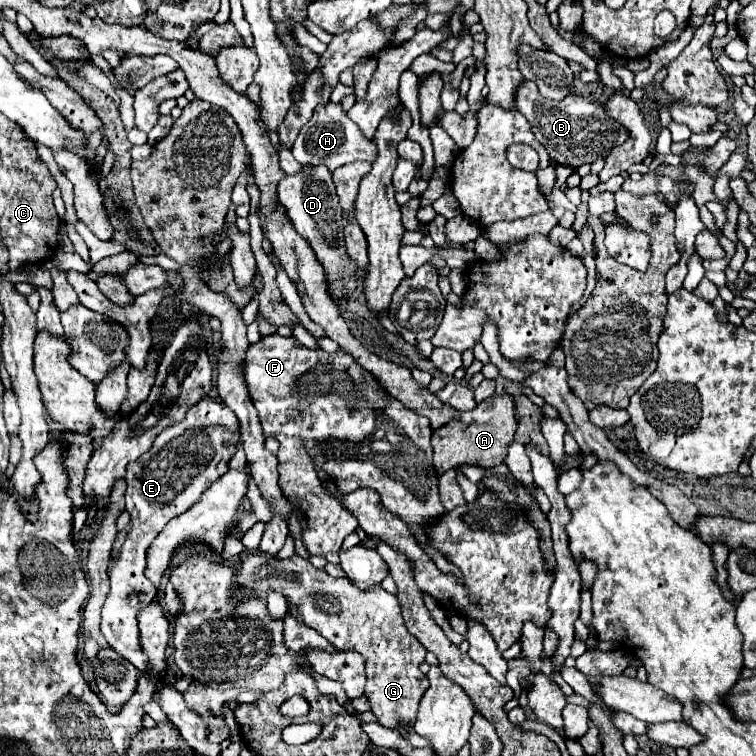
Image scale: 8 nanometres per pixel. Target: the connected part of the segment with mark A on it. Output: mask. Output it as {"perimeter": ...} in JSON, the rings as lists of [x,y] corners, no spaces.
{"perimeter":[[[493,395],[479,403],[473,411],[459,413],[457,419],[433,431],[431,445],[433,445],[433,467],[435,473],[441,477],[443,471],[461,465],[475,465],[475,467],[493,467],[505,461],[505,447],[513,441],[513,433],[517,431],[519,421],[515,419],[515,399],[511,395]]]}

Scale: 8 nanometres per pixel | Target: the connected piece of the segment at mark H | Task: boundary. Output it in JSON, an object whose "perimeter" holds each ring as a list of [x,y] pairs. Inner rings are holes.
{"perimeter":[[[323,103],[323,105],[317,105],[311,119],[303,125],[303,131],[299,131],[295,143],[293,143],[293,157],[303,163],[303,165],[325,165],[329,167],[331,171],[335,171],[337,167],[345,165],[345,163],[351,163],[351,161],[357,161],[357,159],[363,159],[363,161],[373,161],[375,159],[375,143],[373,141],[367,141],[363,137],[363,133],[359,131],[359,127],[345,115],[341,103]]]}

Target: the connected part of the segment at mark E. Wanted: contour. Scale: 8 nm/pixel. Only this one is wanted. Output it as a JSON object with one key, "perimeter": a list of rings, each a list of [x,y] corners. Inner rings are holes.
{"perimeter":[[[205,397],[195,407],[187,411],[187,419],[167,427],[157,435],[153,447],[127,465],[127,491],[125,509],[131,513],[133,527],[121,547],[119,561],[109,563],[111,591],[103,605],[101,631],[107,643],[127,661],[131,661],[139,671],[145,669],[147,655],[139,647],[137,613],[153,603],[157,595],[155,587],[145,576],[147,547],[163,531],[167,521],[187,511],[197,503],[197,497],[213,483],[213,471],[227,471],[227,455],[235,453],[239,441],[239,421],[229,407],[223,407],[217,399]],[[207,417],[223,417],[223,423],[209,423]]]}

